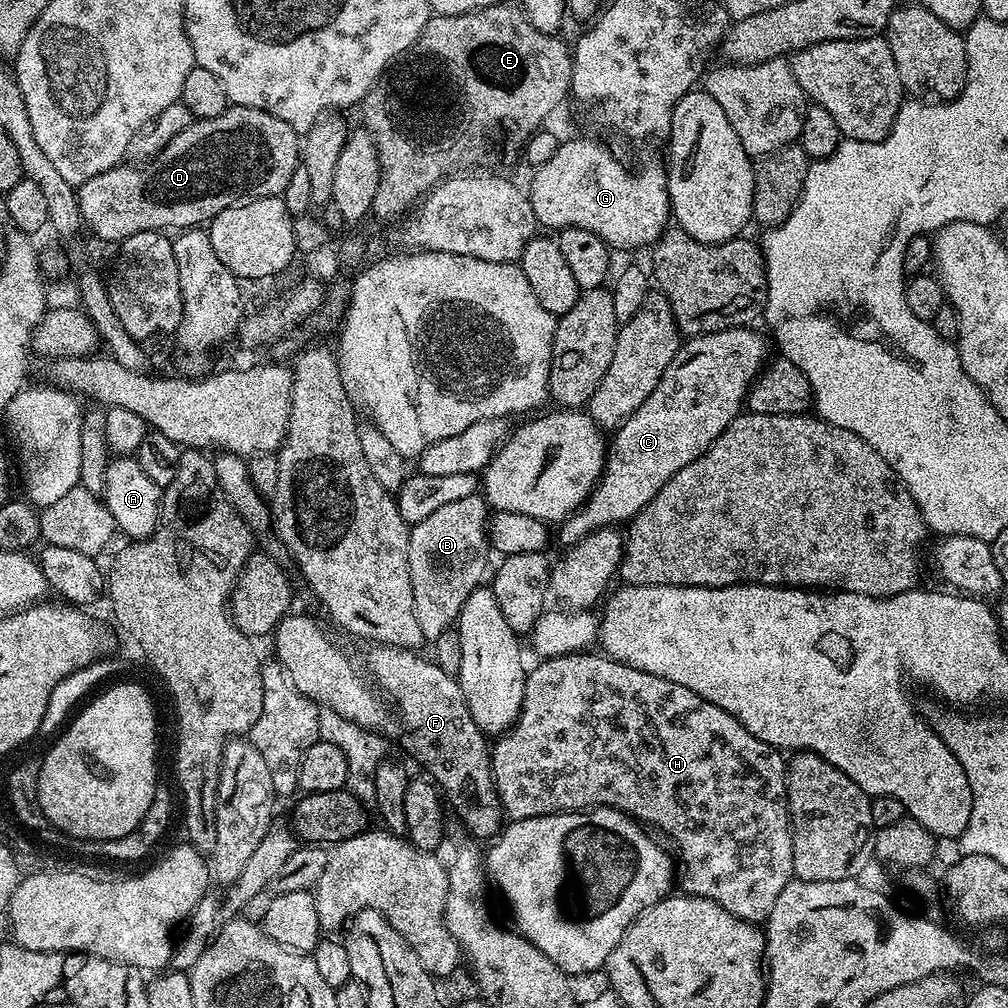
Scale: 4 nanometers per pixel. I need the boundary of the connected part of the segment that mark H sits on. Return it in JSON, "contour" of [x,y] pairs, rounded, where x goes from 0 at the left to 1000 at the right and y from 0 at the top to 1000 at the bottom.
{"contour":[[[580,645],[566,647],[561,651],[550,651],[535,656],[532,664],[525,666],[520,673],[518,704],[512,717],[487,739],[488,770],[492,774],[492,787],[500,800],[500,809],[505,814],[521,813],[531,810],[545,810],[555,806],[578,806],[585,802],[612,802],[628,813],[644,822],[652,821],[659,829],[667,832],[671,840],[669,857],[673,862],[673,881],[680,889],[700,891],[712,895],[724,907],[747,915],[761,914],[764,903],[772,887],[787,873],[788,835],[786,834],[786,809],[782,807],[782,771],[780,754],[775,743],[756,736],[736,716],[732,716],[720,704],[700,696],[688,685],[673,681],[673,677],[662,675],[649,669],[641,669],[624,659],[608,655],[606,651]]]}

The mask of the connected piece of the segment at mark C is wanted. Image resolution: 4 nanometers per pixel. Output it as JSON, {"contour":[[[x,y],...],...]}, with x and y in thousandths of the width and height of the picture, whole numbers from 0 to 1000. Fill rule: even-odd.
{"contour":[[[739,323],[699,329],[676,340],[645,395],[610,426],[595,477],[583,495],[555,521],[558,539],[570,542],[595,524],[626,517],[673,466],[685,462],[735,412],[742,386],[760,361],[758,337],[748,326]]]}

